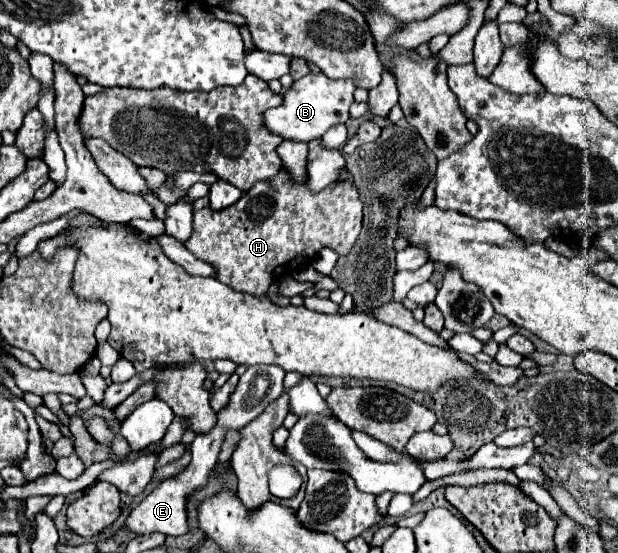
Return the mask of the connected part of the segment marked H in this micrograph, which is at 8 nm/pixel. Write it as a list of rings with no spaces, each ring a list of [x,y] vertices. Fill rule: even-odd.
[[[282,170],[272,182],[258,182],[254,188],[242,194],[242,198],[224,210],[202,208],[194,212],[194,230],[186,240],[186,248],[202,262],[214,268],[214,278],[226,286],[232,286],[236,292],[246,292],[252,296],[264,296],[274,280],[286,274],[290,268],[310,262],[324,246],[334,248],[338,254],[350,252],[354,240],[362,228],[362,202],[352,180],[334,182],[330,188],[324,188],[318,194],[308,192],[306,184],[292,184]]]

